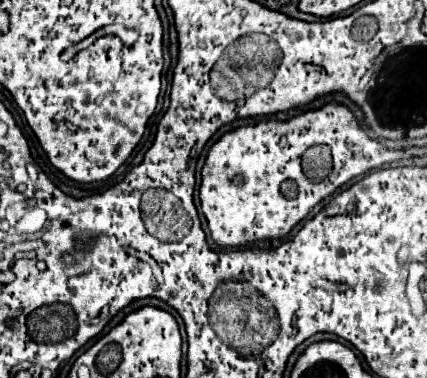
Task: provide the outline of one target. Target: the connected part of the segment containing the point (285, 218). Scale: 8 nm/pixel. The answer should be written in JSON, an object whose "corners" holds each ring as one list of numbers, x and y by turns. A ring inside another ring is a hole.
{"corners":[[326,104,316,112,306,112,286,122,270,120,260,122,256,126,242,126,222,134,220,140,216,140,216,144,210,148,210,154,202,168,202,186,200,186,202,212,208,220,212,240,222,248,242,248,252,242,286,238,290,230,300,220,304,220,318,202,334,194,334,190,340,188,344,182,374,168,382,168,384,164,400,160,400,154,390,154,384,150,388,148,378,146,374,140,370,140,358,128,358,122,350,114,350,110,340,104],[284,180,296,182,298,194,294,198,286,198,282,194,280,186]]}

